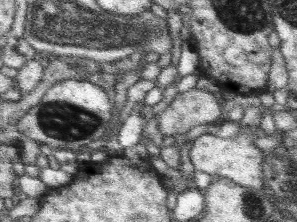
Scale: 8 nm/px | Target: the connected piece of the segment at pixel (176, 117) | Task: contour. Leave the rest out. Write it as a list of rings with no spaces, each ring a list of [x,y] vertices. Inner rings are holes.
[[[192,88],[177,94],[167,109],[157,115],[157,124],[164,136],[186,135],[196,126],[218,123],[223,118],[222,101],[217,95]]]

